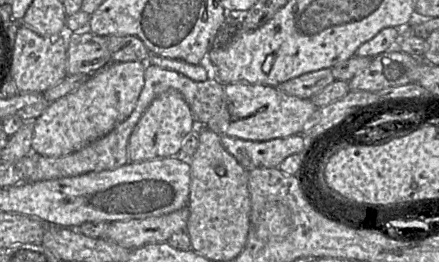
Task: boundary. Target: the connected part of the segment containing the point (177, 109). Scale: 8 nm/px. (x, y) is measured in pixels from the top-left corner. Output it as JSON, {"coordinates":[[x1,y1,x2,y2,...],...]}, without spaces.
{"coordinates":[[168,90,155,98,147,107,134,127,128,140,130,162,182,155,181,147,185,137,198,124,184,97,176,90]]}

